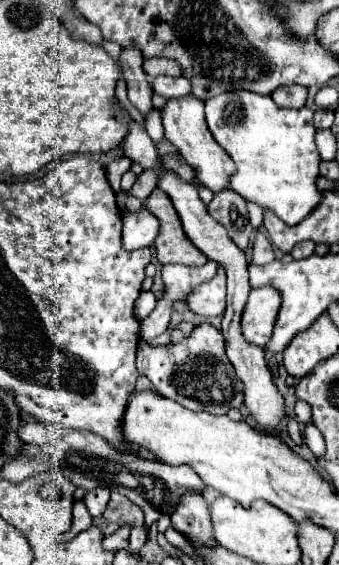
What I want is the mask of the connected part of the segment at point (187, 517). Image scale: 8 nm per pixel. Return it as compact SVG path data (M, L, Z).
M188 490L180 496L180 500L172 512L172 526L186 538L194 540L196 544L216 546L216 542L212 542L208 502L204 500L204 496L200 492Z

